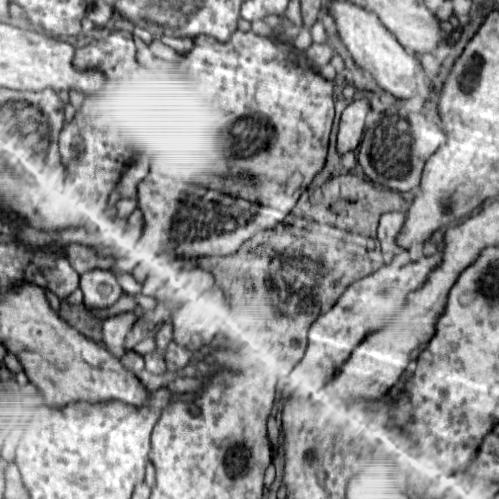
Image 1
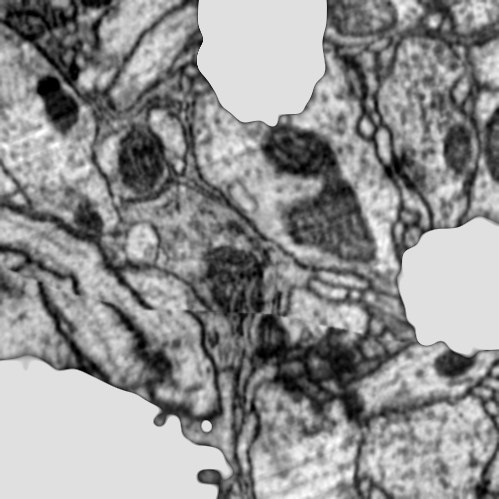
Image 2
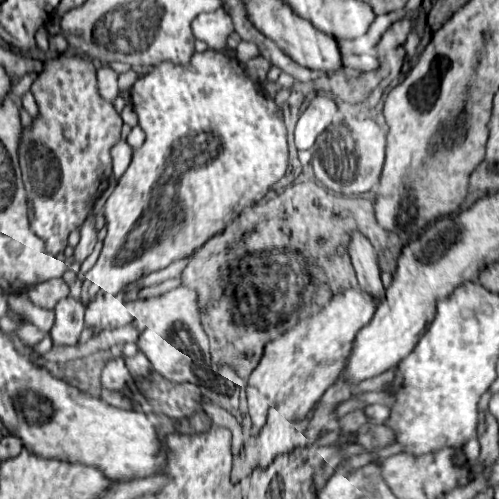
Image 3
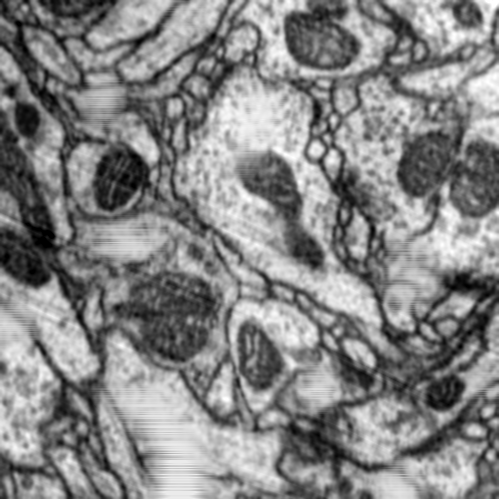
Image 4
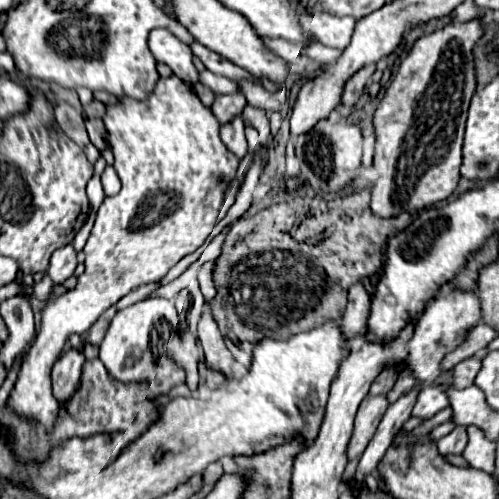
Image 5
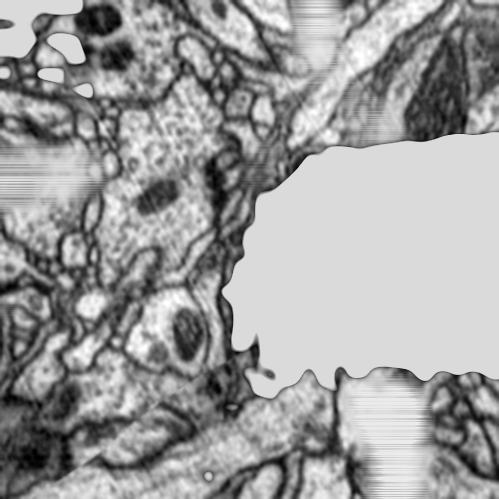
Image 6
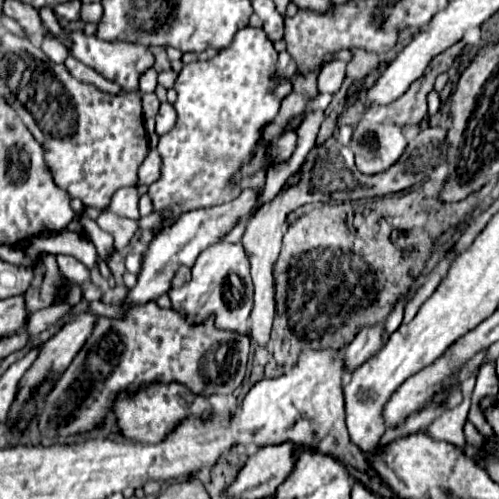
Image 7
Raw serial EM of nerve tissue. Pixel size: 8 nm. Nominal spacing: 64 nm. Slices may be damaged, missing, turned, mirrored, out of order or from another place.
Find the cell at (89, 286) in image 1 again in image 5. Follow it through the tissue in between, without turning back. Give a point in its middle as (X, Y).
(19, 318)

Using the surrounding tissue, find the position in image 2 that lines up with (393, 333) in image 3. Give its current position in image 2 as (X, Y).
(80, 311)

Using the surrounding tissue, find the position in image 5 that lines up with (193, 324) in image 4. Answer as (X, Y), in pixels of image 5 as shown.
(241, 294)

